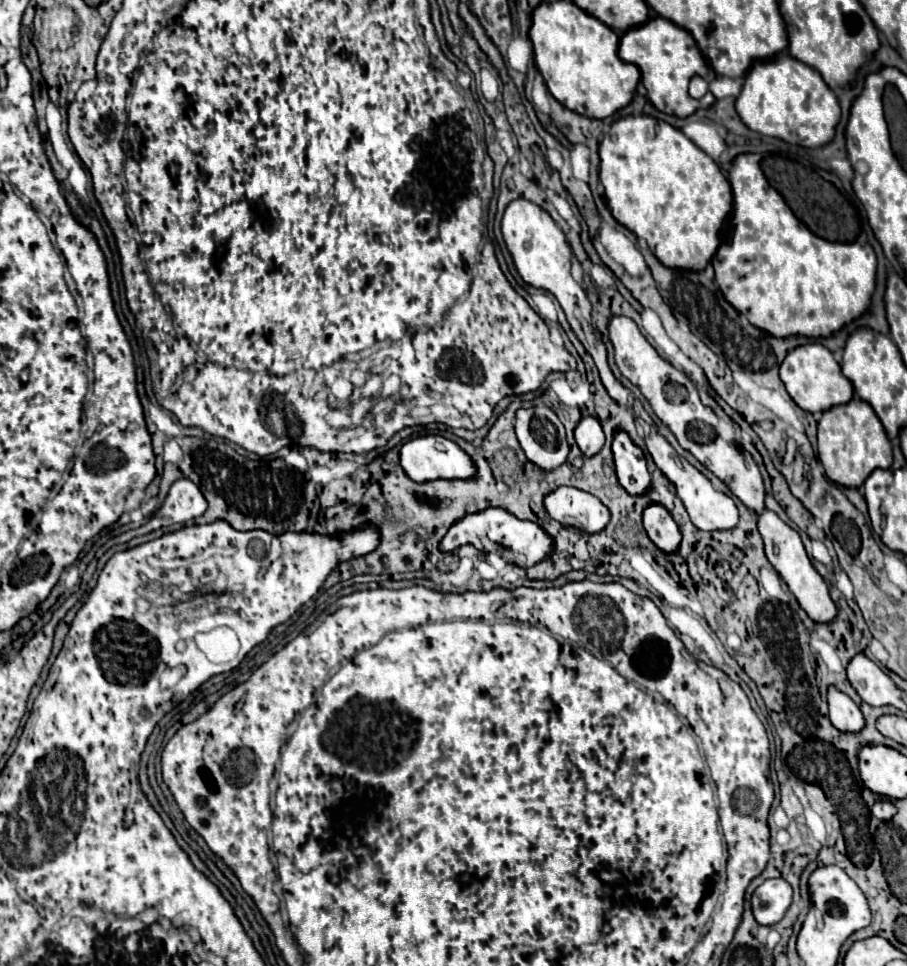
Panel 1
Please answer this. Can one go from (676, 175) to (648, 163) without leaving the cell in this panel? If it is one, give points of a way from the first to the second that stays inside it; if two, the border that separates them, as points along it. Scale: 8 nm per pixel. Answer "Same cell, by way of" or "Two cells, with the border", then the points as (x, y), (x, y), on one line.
Same cell, by way of (662, 169)

